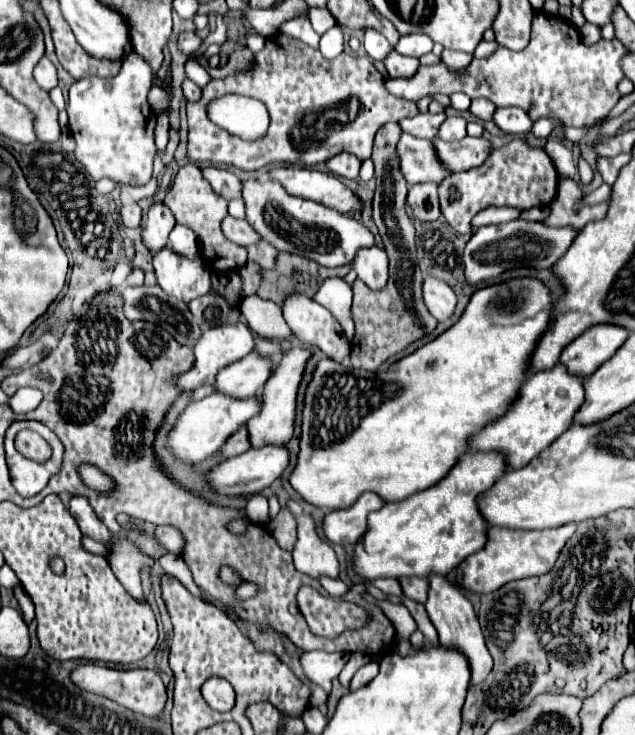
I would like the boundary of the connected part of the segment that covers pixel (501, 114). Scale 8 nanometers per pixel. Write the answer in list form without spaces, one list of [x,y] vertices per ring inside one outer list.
[[[497,109],[493,121],[501,131],[511,135],[525,135],[533,127],[533,121],[523,109]]]

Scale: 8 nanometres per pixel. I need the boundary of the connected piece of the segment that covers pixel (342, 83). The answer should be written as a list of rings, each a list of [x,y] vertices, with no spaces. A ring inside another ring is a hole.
[[[277,33],[277,35],[273,35],[273,37],[267,37],[263,51],[255,53],[255,65],[253,65],[251,71],[247,71],[247,73],[237,73],[237,75],[229,75],[229,77],[225,77],[225,79],[211,79],[211,81],[201,89],[199,101],[189,101],[189,103],[187,103],[187,123],[189,123],[189,145],[187,145],[187,149],[189,149],[189,159],[191,159],[191,161],[207,161],[207,163],[227,163],[227,165],[235,165],[235,167],[239,167],[239,169],[243,169],[243,171],[255,171],[255,169],[261,169],[261,167],[271,165],[271,163],[287,163],[287,165],[299,165],[299,167],[301,167],[301,165],[303,165],[303,167],[313,167],[313,165],[317,165],[317,163],[325,163],[327,159],[331,159],[333,155],[343,153],[343,151],[353,153],[355,157],[359,157],[361,161],[365,161],[365,159],[371,157],[373,139],[375,139],[375,133],[377,133],[379,127],[383,127],[383,125],[389,123],[389,121],[395,121],[395,123],[397,123],[397,121],[401,121],[403,117],[413,117],[413,115],[417,115],[417,105],[411,103],[411,101],[403,101],[403,99],[391,97],[391,95],[387,93],[387,89],[383,89],[383,79],[385,79],[385,77],[381,75],[381,71],[379,71],[367,57],[353,57],[353,55],[343,53],[343,55],[339,55],[335,61],[327,61],[327,59],[319,53],[319,49],[309,47],[309,45],[305,45],[305,43],[299,41],[299,39],[293,39],[293,37],[283,35],[283,33]],[[223,93],[239,93],[239,95],[247,95],[247,97],[253,97],[253,99],[259,99],[259,101],[265,103],[265,107],[267,107],[267,111],[269,111],[269,129],[267,129],[267,133],[263,135],[263,139],[243,141],[243,139],[239,139],[237,135],[231,135],[229,131],[219,129],[217,125],[213,125],[213,123],[209,121],[209,117],[207,117],[207,105],[209,105],[211,97],[221,97]],[[353,99],[359,103],[357,115],[351,115],[351,109],[349,109],[349,103],[351,103]]]

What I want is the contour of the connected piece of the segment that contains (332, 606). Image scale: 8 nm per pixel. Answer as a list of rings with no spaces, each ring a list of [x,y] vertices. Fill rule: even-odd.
[[[311,587],[299,589],[299,609],[317,636],[335,638],[343,631],[359,629],[367,621],[367,611],[355,603],[323,597]]]

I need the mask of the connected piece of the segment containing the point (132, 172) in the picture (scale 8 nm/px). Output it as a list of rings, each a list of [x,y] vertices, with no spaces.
[[[133,51],[129,53],[127,61],[123,61],[121,71],[113,79],[85,77],[75,81],[69,89],[69,131],[77,143],[73,151],[73,164],[77,172],[93,181],[109,177],[119,185],[145,185],[153,175],[153,159],[157,155],[157,119],[147,105],[147,93],[151,89],[151,67],[147,61],[141,63],[139,59],[143,57]]]

